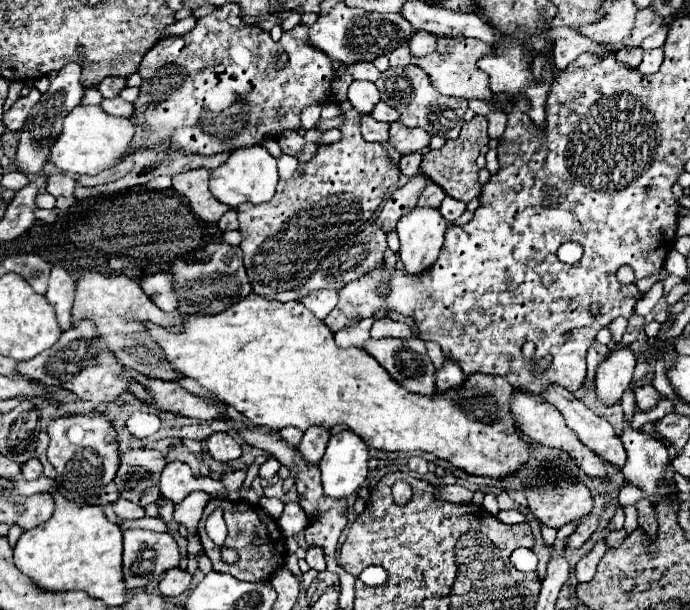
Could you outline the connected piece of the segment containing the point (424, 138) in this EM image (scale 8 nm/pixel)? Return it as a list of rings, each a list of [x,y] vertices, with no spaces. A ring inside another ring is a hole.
[[[400,121],[390,125],[390,137],[388,139],[390,139],[388,143],[392,143],[392,147],[400,155],[420,151],[430,143],[430,135],[426,131],[420,131],[418,127],[414,127],[414,129],[412,127],[404,127]]]

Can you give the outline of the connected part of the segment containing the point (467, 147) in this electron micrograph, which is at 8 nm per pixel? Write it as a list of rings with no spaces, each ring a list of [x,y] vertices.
[[[474,115],[470,121],[466,121],[462,125],[462,131],[460,131],[460,137],[454,139],[454,141],[446,141],[444,147],[440,149],[434,149],[434,151],[428,151],[424,153],[424,161],[422,161],[422,167],[420,171],[424,175],[430,177],[430,181],[438,183],[446,195],[458,199],[458,201],[472,201],[474,197],[480,195],[480,181],[478,181],[478,165],[476,165],[476,157],[480,155],[480,149],[484,145],[488,145],[490,137],[486,133],[486,127],[488,127],[488,119],[482,117],[482,115]]]

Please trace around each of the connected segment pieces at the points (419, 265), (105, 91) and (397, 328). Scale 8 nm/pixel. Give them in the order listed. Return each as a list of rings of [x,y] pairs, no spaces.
[[[416,205],[400,219],[396,227],[400,237],[400,259],[408,273],[420,273],[438,259],[446,227],[446,219],[434,207]]]
[[[112,77],[112,79],[102,79],[98,91],[102,93],[104,99],[112,99],[112,97],[116,97],[124,87],[126,87],[126,79],[122,79],[122,77]]]
[[[382,317],[376,319],[370,331],[372,339],[384,339],[384,337],[400,337],[400,339],[408,339],[412,335],[412,329],[406,323],[394,321],[390,317]]]

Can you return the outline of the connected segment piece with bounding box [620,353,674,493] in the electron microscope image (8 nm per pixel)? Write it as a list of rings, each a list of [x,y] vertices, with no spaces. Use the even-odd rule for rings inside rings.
[[[641,353],[634,370],[633,379],[628,387],[628,391],[624,391],[624,395],[622,395],[622,399],[620,399],[620,405],[622,405],[622,409],[624,409],[624,429],[622,429],[622,435],[620,435],[620,439],[622,439],[622,443],[624,443],[624,447],[626,447],[626,453],[628,453],[628,459],[626,459],[626,465],[622,467],[622,473],[624,473],[624,477],[630,481],[630,483],[634,483],[634,485],[640,485],[644,491],[648,491],[648,493],[654,493],[656,491],[656,487],[662,483],[662,481],[674,481],[672,477],[674,477],[674,467],[672,467],[672,463],[670,463],[670,457],[668,457],[668,449],[666,449],[666,445],[660,441],[660,439],[654,439],[654,437],[650,437],[648,433],[644,433],[642,429],[634,429],[634,427],[630,427],[630,421],[632,421],[632,415],[636,413],[636,397],[634,397],[634,386],[636,382],[642,379],[648,372],[649,363],[646,356]]]

